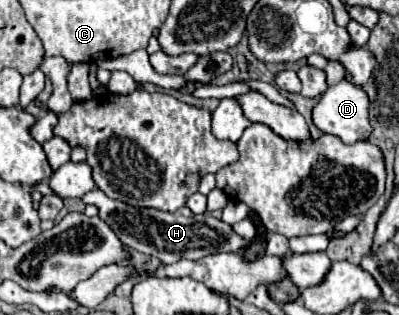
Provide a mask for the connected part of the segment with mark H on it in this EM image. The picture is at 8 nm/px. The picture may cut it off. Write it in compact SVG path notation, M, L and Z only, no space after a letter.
M94 189L92 193L86 193L82 197L84 203L92 203L100 209L100 217L116 229L116 235L120 241L124 241L128 247L160 259L164 265L176 263L180 259L198 261L212 253L240 253L250 243L240 237L228 223L222 219L216 219L208 213L194 215L188 207L180 207L176 213L160 213L158 209L136 209L130 205L124 205L122 201L112 201L100 193L100 189Z

